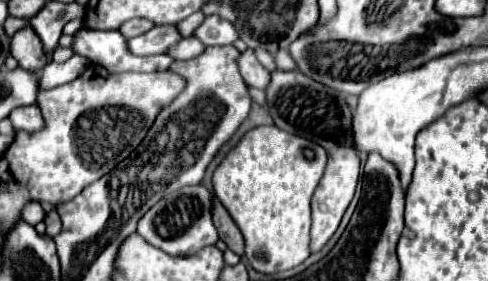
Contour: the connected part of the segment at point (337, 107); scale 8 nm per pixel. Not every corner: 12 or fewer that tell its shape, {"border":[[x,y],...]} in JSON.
{"border":[[274,71],[274,123],[316,141],[328,165],[312,197],[312,253],[354,197],[360,157],[346,95]]}

